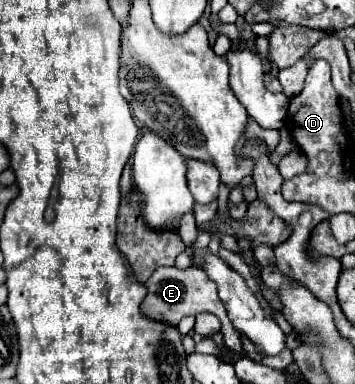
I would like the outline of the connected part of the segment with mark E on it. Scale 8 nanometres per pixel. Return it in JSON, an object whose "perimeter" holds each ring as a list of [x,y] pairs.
{"perimeter":[[[160,267],[152,273],[150,281],[146,283],[146,297],[142,301],[140,311],[144,313],[144,317],[154,319],[154,321],[164,321],[172,327],[178,325],[178,321],[186,315],[198,315],[198,313],[212,313],[220,319],[222,323],[222,335],[224,335],[224,345],[232,351],[242,353],[242,343],[240,343],[240,335],[232,329],[230,321],[228,321],[228,313],[218,297],[216,291],[216,283],[208,277],[208,273],[204,273],[202,269],[196,267],[188,267],[188,269],[178,269],[178,267]]]}

